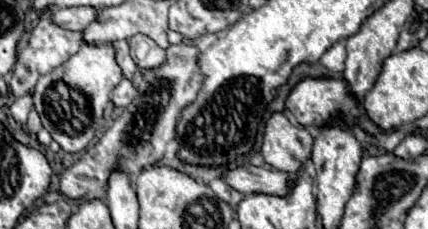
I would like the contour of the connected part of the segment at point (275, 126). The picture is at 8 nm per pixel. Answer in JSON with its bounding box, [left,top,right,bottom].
[261,112,313,174]

